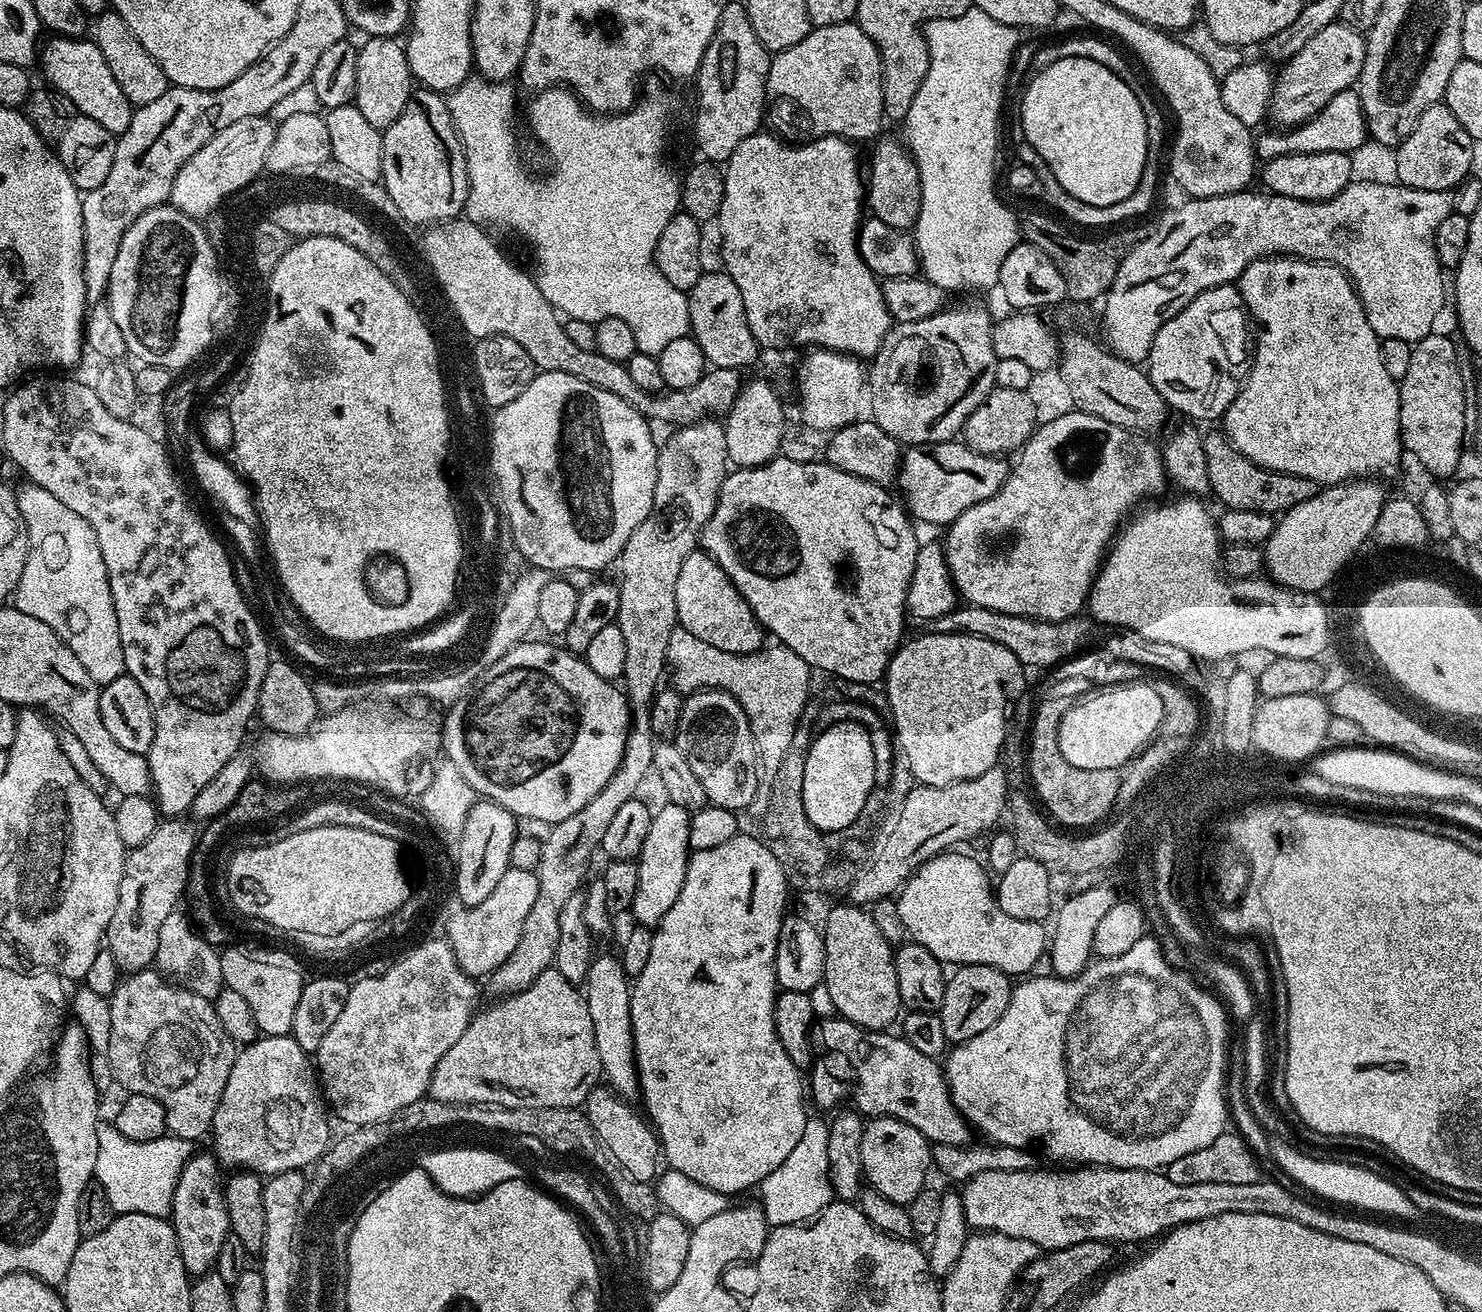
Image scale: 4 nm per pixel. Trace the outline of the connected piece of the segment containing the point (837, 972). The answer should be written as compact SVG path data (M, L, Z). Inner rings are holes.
M851 902L843 903L830 909L828 917L822 923L822 988L823 991L828 991L828 1000L836 1007L837 1017L854 1022L870 1032L883 1032L891 1029L902 1016L898 978L894 970L894 948L882 936L882 930L878 930L878 922L874 922L867 907Z

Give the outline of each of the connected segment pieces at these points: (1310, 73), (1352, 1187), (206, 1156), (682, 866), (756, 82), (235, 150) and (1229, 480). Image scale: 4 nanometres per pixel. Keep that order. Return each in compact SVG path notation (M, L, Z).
M1343 22L1322 26L1322 30L1318 30L1318 34L1314 34L1314 38L1310 38L1310 42L1306 42L1306 46L1298 50L1298 54L1283 61L1281 68L1284 69L1275 73L1270 105L1270 120L1276 123L1273 125L1284 130L1295 128L1296 125L1314 118L1314 114L1318 114L1318 110L1322 110L1322 106L1326 106L1326 102L1334 98L1334 94L1353 87L1362 74L1362 66L1366 62L1367 45L1365 33L1359 28L1352 28Z
M1285 1137L1270 1138L1270 1154L1277 1164L1277 1169L1290 1174L1293 1183L1304 1186L1308 1191L1332 1202L1338 1206L1352 1206L1366 1210L1368 1214L1392 1218L1394 1216L1400 1222L1408 1222L1410 1218L1418 1218L1419 1211L1408 1198L1405 1189L1396 1183L1380 1176L1378 1173L1348 1162L1338 1160L1322 1160L1308 1156L1288 1143Z
M197 1151L186 1162L182 1174L178 1176L178 1186L174 1190L170 1223L178 1238L182 1262L192 1278L215 1269L218 1250L222 1250L222 1242L226 1242L230 1235L220 1172L222 1173L221 1165L211 1151Z
M665 802L655 809L650 830L646 834L646 842L642 842L642 850L638 857L638 894L634 894L634 902L630 916L636 919L637 925L655 929L660 919L674 906L678 894L682 894L682 882L686 882L686 870L690 859L690 813L680 806Z
M730 2L722 10L722 18L718 18L714 38L710 46L706 46L700 70L694 77L696 121L692 132L703 159L727 162L743 140L761 131L766 116L764 95L769 63L770 53L758 42L758 34L754 34L754 26L750 26L747 7Z
M251 116L214 134L214 138L210 138L210 142L206 142L206 146L178 170L170 197L172 207L193 218L210 215L220 203L228 202L235 192L265 171L266 154L270 154L270 142L274 142L275 133L276 124L268 116Z
M1220 430L1204 436L1204 449L1206 467L1210 473L1211 495L1217 496L1224 503L1225 509L1283 514L1294 506L1302 506L1302 502L1310 502L1310 498L1319 494L1322 487L1310 478L1298 478L1294 474L1259 468L1254 462L1250 462L1250 458L1243 456Z

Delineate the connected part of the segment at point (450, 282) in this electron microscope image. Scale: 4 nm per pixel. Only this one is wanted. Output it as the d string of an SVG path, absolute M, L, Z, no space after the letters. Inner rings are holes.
M467 218L445 220L442 224L431 225L425 232L428 233L424 236L424 256L432 267L435 283L442 282L447 285L448 296L452 297L453 303L460 309L464 324L468 328L479 330L480 333L488 330L491 336L514 338L514 342L518 342L518 346L522 346L522 350L530 354L530 358L536 363L540 372L561 372L570 374L574 378L582 378L602 390L610 390L610 394L618 394L618 398L622 398L630 406L634 406L634 410L641 412L645 420L649 422L661 420L664 424L672 424L671 426L683 426L699 420L720 418L734 406L736 396L742 387L741 373L737 369L709 367L704 376L698 378L698 382L694 382L694 386L686 390L647 392L642 390L642 386L638 386L638 382L634 382L634 378L630 378L627 363L619 364L597 351L578 350L578 346L574 346L573 340L566 334L564 320L552 304L546 302L546 297L542 295L542 290L538 290L535 279L529 273L527 276L518 265L511 264L504 257L503 250L484 233L487 231L473 220Z

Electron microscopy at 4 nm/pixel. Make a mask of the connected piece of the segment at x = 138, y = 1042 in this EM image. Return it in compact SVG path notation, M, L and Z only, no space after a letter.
M151 966L142 969L140 972L125 975L112 992L109 1008L109 1062L113 1081L115 1081L117 1085L121 1084L121 1086L125 1088L123 1090L125 1093L146 1094L150 1098L158 1098L158 1102L162 1102L162 1106L166 1110L166 1122L168 1123L168 1132L171 1133L171 1135L177 1136L180 1140L191 1140L193 1142L199 1142L203 1136L207 1137L212 1131L214 1114L222 1102L222 1090L226 1090L226 1078L230 1078L230 1070L234 1066L238 1051L238 1045L229 1038L226 1034L226 1030L222 1030L222 1022L218 1022L215 1003L213 1003L211 999L200 997L198 994L190 992L184 987L169 982L155 967Z

